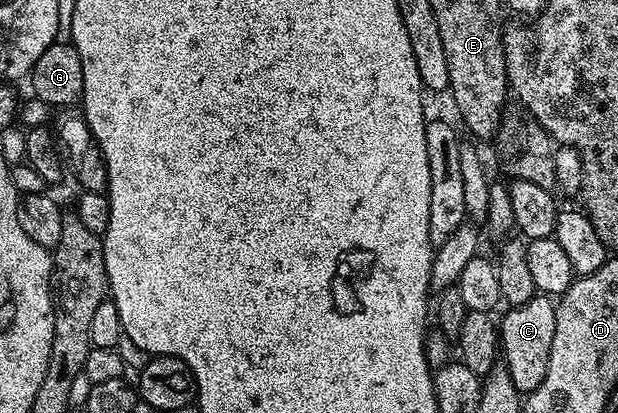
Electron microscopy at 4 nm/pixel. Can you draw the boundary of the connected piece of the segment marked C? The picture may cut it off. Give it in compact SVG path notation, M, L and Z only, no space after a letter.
M537 293L530 301L517 307L508 307L505 312L504 320L501 318L498 323L502 363L507 368L517 391L527 393L542 385L542 377L546 377L546 365L550 365L550 345L554 345L556 303L549 296Z

